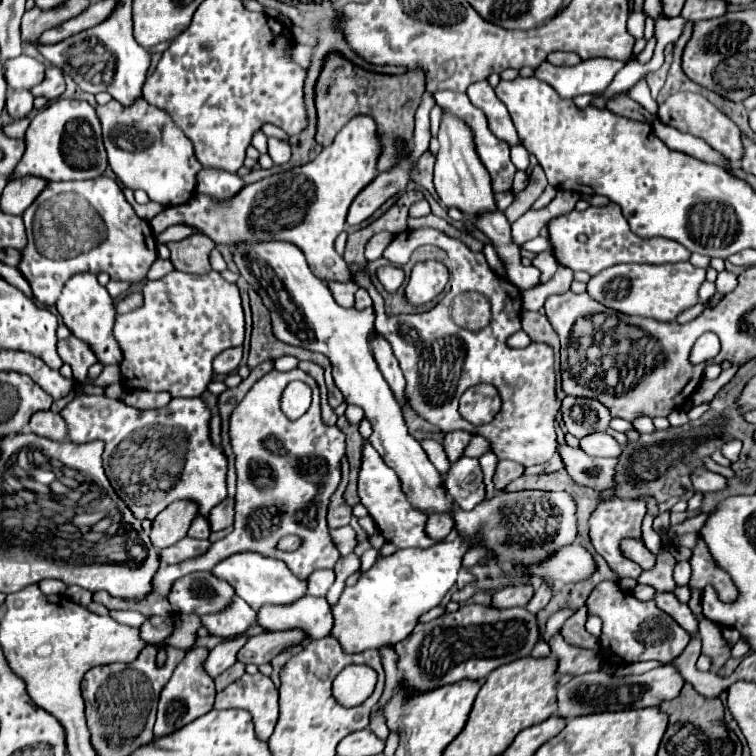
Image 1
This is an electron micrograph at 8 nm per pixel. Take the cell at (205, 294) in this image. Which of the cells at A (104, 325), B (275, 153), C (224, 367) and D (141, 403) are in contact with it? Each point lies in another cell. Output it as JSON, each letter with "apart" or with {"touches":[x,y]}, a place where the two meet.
{"A":{"touches":[117,340]},"B":"apart","C":{"touches":[220,353]},"D":{"touches":[152,391]}}

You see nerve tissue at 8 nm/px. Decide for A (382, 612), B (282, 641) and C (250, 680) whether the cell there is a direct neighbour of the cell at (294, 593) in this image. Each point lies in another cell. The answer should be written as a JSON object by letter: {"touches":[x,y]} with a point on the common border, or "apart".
{"A":"apart","B":"apart","C":"apart"}

